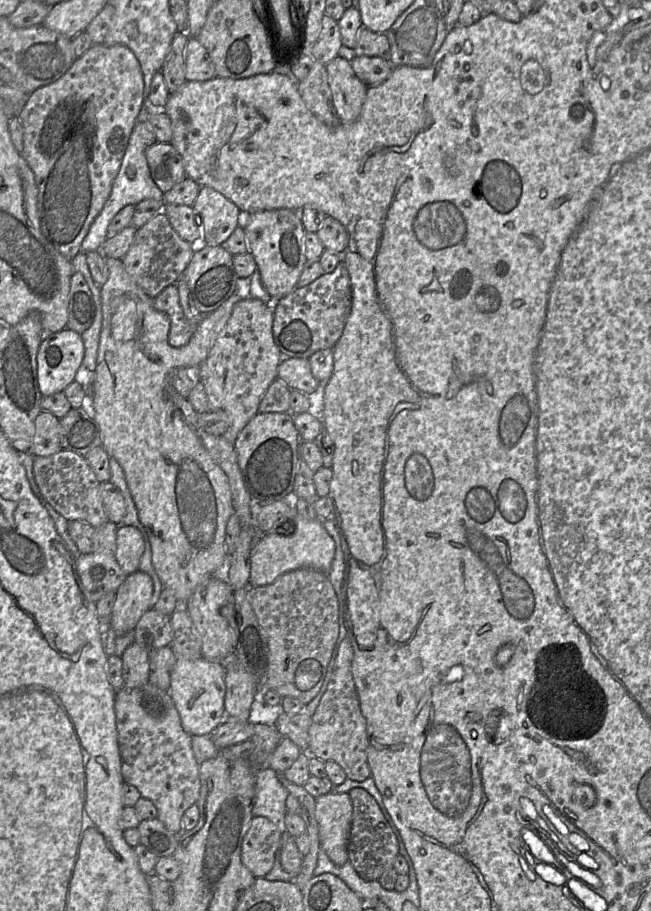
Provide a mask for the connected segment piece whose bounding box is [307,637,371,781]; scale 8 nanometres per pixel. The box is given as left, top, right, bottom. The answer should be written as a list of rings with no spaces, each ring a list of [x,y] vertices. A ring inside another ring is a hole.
[[[345,638],[339,647],[330,682],[311,717],[307,753],[324,762],[336,762],[348,779],[364,781],[371,777],[368,764],[367,724],[360,709],[360,701],[352,675],[353,646]]]

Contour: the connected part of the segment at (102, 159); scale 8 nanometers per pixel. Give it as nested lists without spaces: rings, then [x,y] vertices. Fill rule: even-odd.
[[[94,44],[82,56],[77,57],[67,72],[57,81],[34,90],[19,118],[24,129],[22,156],[32,169],[39,190],[38,211],[41,232],[46,240],[65,258],[72,261],[81,251],[81,245],[88,234],[91,224],[99,215],[111,193],[113,182],[119,172],[131,133],[135,127],[137,117],[144,102],[144,78],[141,65],[135,54],[125,45],[116,44],[106,46],[105,44]]]

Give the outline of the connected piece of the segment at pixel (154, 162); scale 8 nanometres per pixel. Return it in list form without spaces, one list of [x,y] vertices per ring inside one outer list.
[[[156,142],[145,148],[145,156],[151,177],[163,193],[186,178],[182,157],[171,143]]]

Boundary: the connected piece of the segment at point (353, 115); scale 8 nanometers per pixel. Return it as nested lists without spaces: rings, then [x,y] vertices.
[[[340,56],[326,65],[334,112],[341,123],[354,122],[361,114],[368,86],[355,74],[351,61]]]

